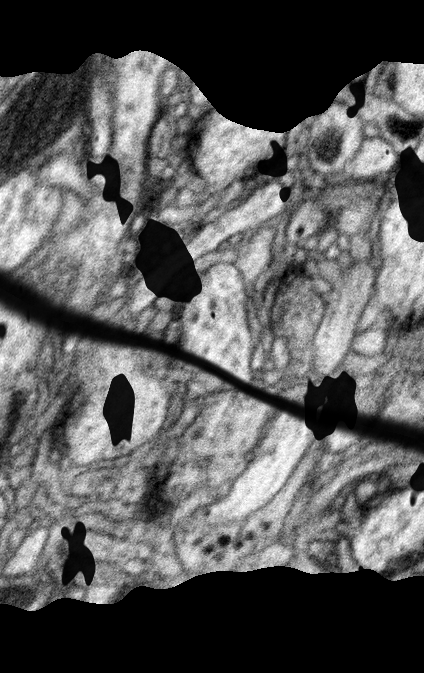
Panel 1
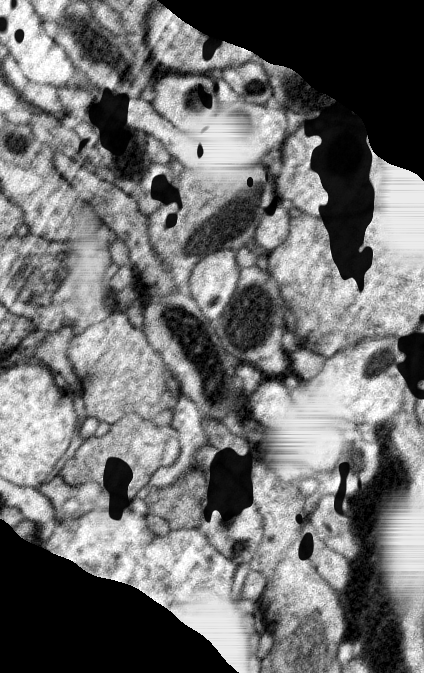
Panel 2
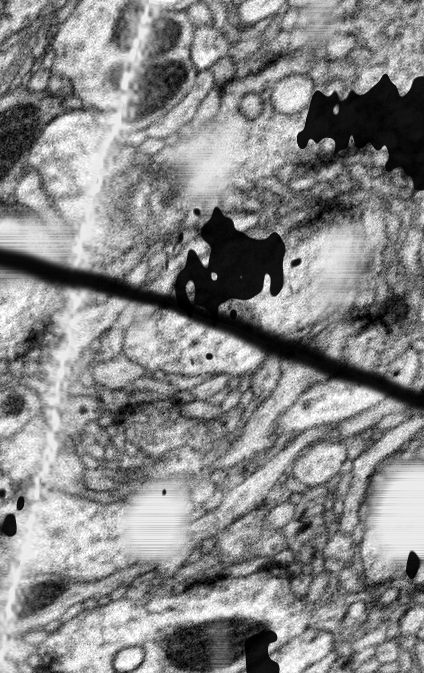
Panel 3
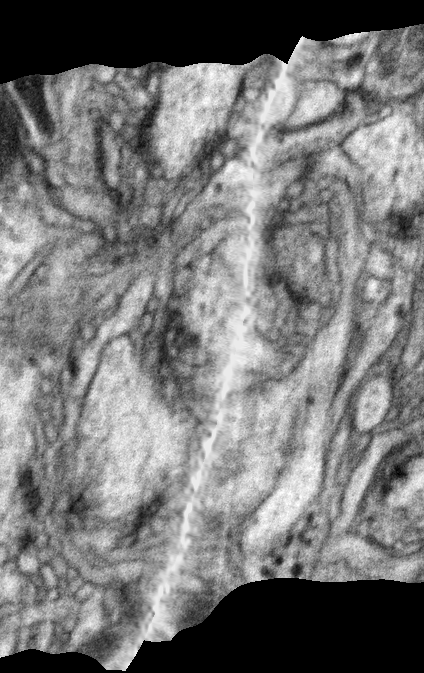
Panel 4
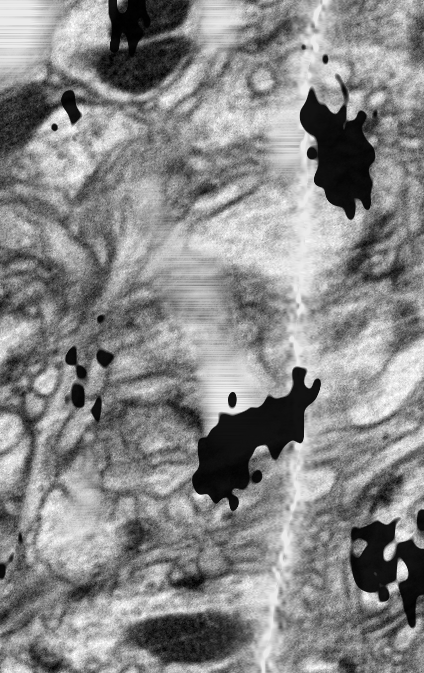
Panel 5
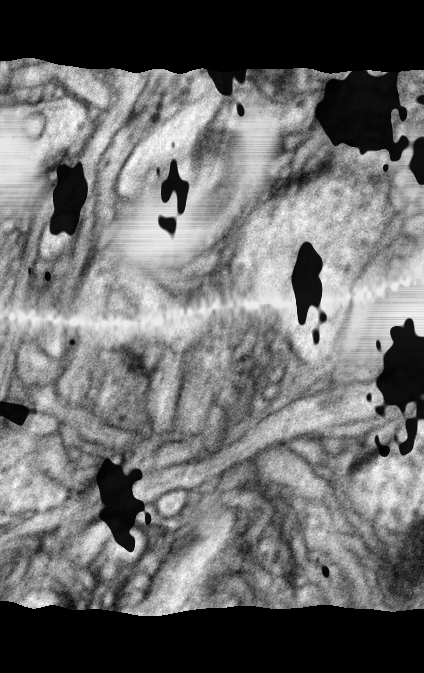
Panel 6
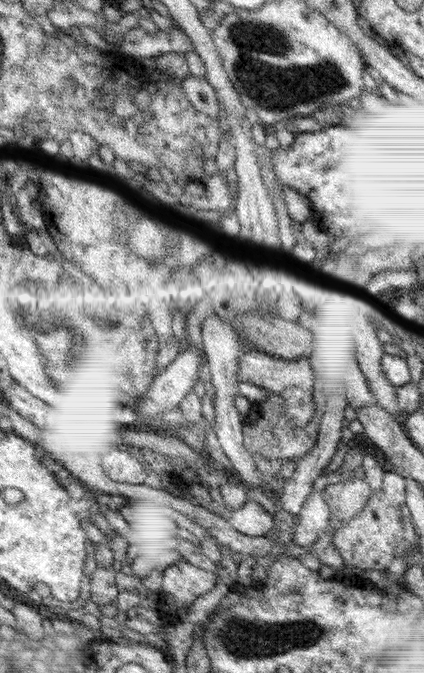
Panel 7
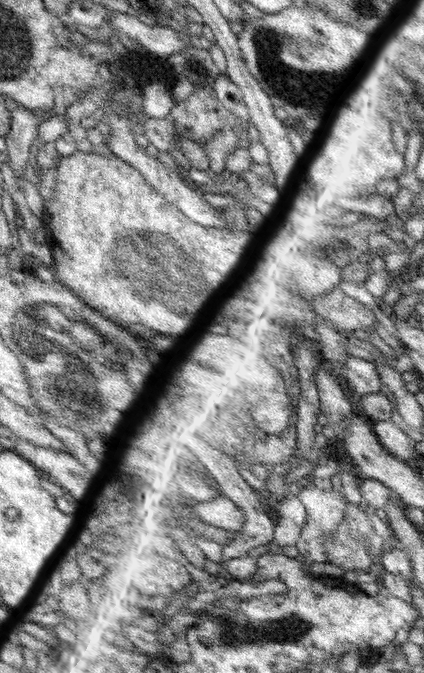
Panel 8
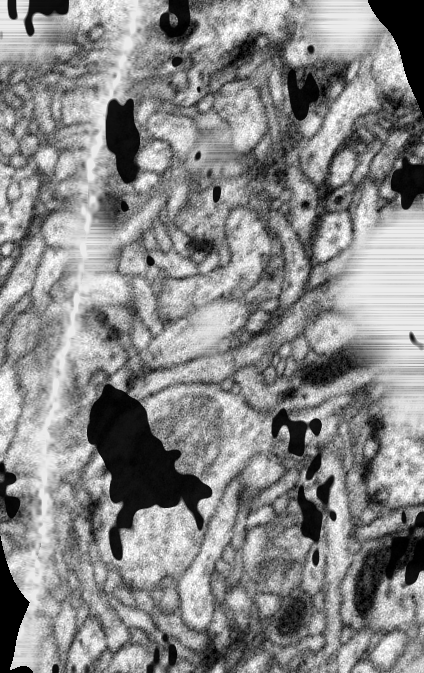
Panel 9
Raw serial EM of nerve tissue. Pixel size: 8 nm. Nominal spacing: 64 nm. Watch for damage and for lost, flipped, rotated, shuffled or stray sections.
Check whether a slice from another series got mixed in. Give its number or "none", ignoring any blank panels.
2

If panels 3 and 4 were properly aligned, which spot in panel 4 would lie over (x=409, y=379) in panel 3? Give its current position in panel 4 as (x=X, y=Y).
(x=263, y=532)

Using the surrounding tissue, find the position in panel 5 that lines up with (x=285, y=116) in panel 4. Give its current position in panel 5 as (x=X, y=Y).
(x=17, y=441)

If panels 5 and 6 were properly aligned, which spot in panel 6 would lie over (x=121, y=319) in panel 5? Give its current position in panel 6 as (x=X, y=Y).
(x=234, y=427)

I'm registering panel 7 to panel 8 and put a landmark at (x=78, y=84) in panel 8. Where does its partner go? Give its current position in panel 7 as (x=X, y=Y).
(x=49, y=90)

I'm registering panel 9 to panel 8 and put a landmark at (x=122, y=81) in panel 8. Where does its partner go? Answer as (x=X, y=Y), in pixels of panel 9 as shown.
(x=215, y=637)

